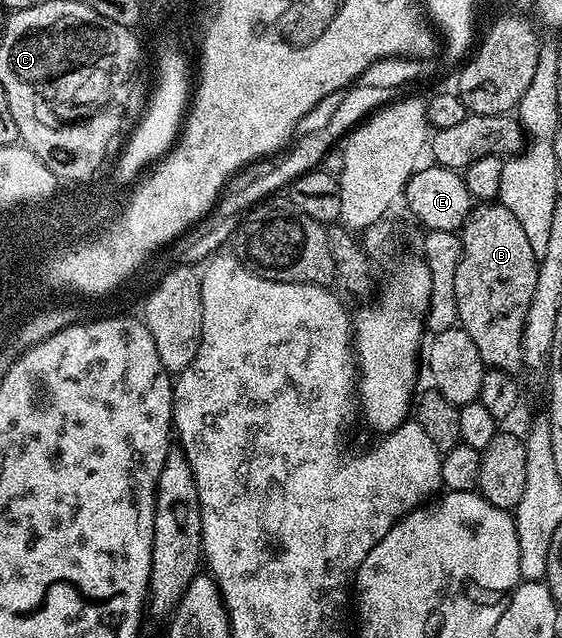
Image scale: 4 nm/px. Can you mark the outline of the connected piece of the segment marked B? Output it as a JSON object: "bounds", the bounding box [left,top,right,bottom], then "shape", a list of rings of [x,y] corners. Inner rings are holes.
{"bounds":[456,201,538,373],"shape":[[[482,201],[471,206],[470,216],[464,221],[460,232],[462,256],[456,265],[456,309],[458,310],[457,326],[472,337],[485,366],[491,371],[509,371],[518,373],[523,370],[522,334],[528,317],[528,305],[532,305],[532,293],[536,293],[538,276],[538,258],[532,253],[532,244],[524,233],[520,221],[512,209],[497,201]]]}

